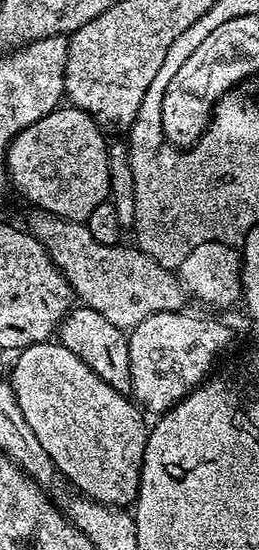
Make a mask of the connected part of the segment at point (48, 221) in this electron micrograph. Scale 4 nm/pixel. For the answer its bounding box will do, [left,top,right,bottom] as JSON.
[25,210,188,330]

